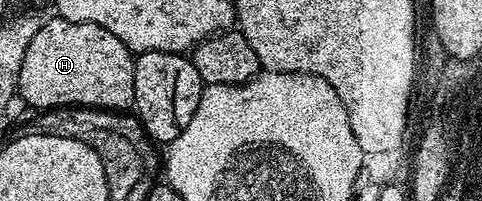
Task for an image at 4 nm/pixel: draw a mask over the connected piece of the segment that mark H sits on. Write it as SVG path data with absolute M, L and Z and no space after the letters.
M52 17L52 20L41 22L38 33L34 33L34 41L30 41L30 49L26 49L26 57L22 57L22 73L18 73L18 94L24 98L25 104L29 108L51 109L54 107L89 107L91 109L128 109L134 104L134 65L136 64L133 52L128 50L128 46L110 29L102 29L102 25L93 23L79 23L78 21L66 21L59 17Z

